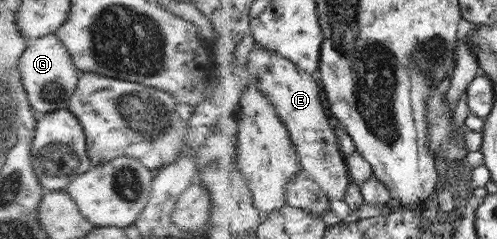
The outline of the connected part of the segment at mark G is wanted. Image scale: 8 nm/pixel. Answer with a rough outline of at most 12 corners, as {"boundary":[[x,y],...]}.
{"boundary":[[55,32],[18,61],[35,116],[69,107],[81,73]]}

